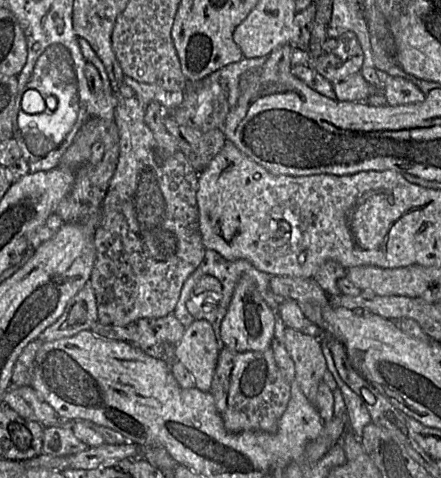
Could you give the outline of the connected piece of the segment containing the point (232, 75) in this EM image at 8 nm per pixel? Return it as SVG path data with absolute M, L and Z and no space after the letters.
M265 57L243 58L238 62L231 63L217 70L200 81L200 83L205 81L218 81L226 91L230 105L234 106L240 94L240 81L243 75L259 71L264 62Z

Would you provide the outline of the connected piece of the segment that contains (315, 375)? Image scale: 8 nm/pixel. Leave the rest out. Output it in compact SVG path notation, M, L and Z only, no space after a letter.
M286 328L284 346L294 362L295 378L307 399L316 406L319 383L327 371L322 340L316 335Z

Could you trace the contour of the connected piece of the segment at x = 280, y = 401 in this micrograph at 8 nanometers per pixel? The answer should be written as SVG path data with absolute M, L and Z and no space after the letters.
M221 347L210 392L229 432L275 433L291 396L291 384L280 371L271 347L246 352Z

